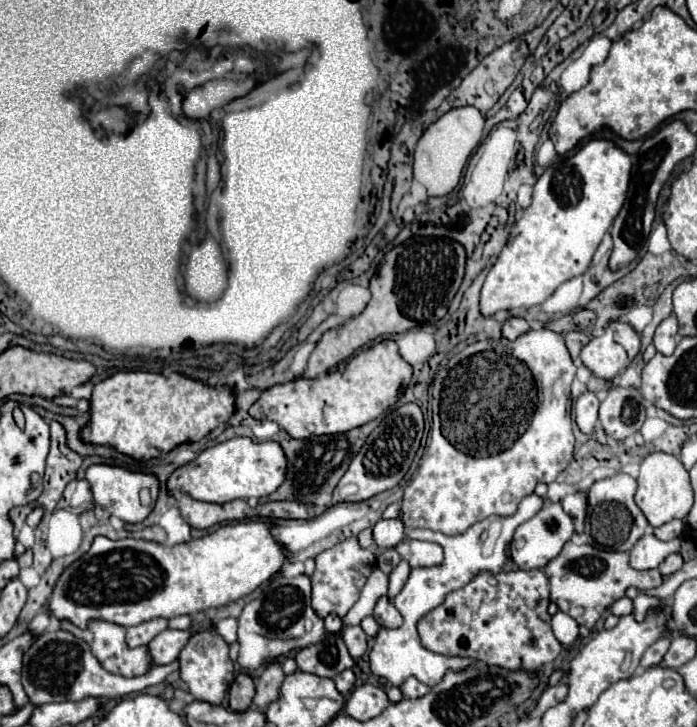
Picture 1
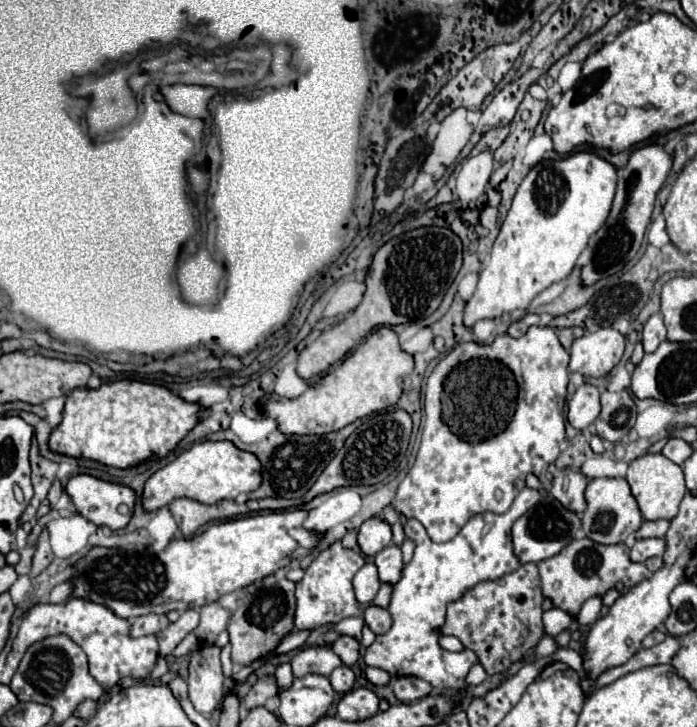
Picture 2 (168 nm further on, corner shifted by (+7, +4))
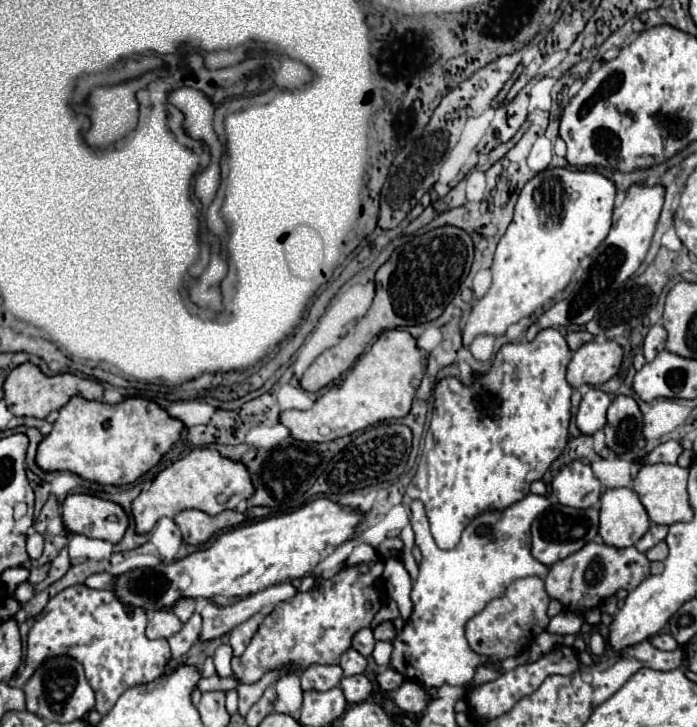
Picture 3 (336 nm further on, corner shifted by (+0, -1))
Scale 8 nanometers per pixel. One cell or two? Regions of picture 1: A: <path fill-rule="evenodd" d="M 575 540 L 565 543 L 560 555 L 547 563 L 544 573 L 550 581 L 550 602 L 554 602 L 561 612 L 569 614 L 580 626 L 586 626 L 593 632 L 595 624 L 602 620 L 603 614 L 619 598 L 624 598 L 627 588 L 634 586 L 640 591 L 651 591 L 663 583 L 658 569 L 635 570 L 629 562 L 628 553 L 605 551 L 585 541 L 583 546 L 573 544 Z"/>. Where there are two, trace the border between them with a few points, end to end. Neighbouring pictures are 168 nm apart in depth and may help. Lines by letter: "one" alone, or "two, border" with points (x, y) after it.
A: one

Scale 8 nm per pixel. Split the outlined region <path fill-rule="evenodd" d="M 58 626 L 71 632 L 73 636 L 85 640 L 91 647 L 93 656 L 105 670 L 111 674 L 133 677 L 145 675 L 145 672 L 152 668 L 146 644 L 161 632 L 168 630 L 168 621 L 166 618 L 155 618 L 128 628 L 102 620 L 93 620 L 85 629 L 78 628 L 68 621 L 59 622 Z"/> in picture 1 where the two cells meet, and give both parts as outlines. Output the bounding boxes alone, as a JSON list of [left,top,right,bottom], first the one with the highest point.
[[126,618,168,648],[58,620,152,677]]

